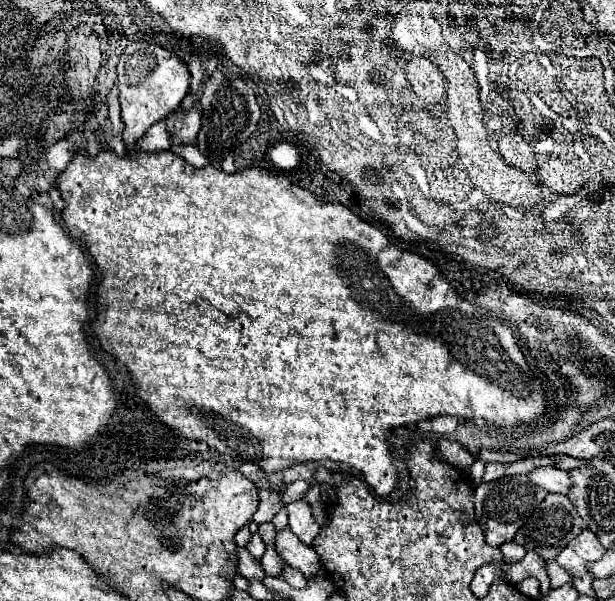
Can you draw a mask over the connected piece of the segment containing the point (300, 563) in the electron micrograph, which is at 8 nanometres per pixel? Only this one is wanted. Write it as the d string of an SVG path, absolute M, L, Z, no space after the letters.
M291 529L277 531L277 535L275 535L275 549L277 549L279 557L287 565L303 571L305 577L313 577L317 573L319 575L325 575L325 571L321 567L321 561L319 561L317 553L315 553L315 549L303 545L297 539L297 535L291 533Z

